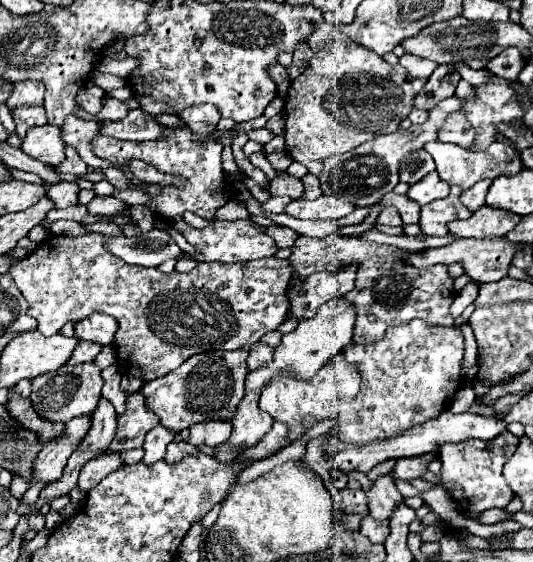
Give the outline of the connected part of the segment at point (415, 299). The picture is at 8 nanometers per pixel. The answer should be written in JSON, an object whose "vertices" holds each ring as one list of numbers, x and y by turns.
{"vertices":[[330,234,324,238,298,236,292,254,288,258,292,266,292,278,302,280,312,272,338,272,348,264,356,264,356,286,344,298,356,308,354,342,366,344,380,340,390,326,406,324,414,318,422,318,428,324,454,326,450,316,450,304,456,296,454,278,450,278,444,264,434,264,430,268,414,268,408,264,408,252,390,244,376,244,362,236,340,236]]}

